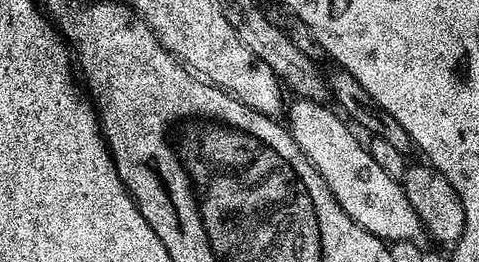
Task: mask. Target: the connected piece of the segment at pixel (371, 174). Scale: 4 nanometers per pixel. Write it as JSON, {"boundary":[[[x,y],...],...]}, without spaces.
{"boundary":[[[295,98],[293,102],[288,107],[290,135],[296,145],[300,145],[308,162],[318,170],[320,177],[324,177],[340,209],[344,209],[344,213],[348,213],[348,217],[352,217],[356,225],[368,229],[368,233],[387,244],[398,241],[425,244],[428,239],[426,228],[420,217],[416,217],[416,209],[412,209],[401,182],[388,177],[388,173],[384,173],[384,169],[380,169],[380,165],[372,161],[372,153],[364,146],[363,140],[361,143],[350,132],[351,124],[333,106],[330,108],[326,103],[299,98]]]}

